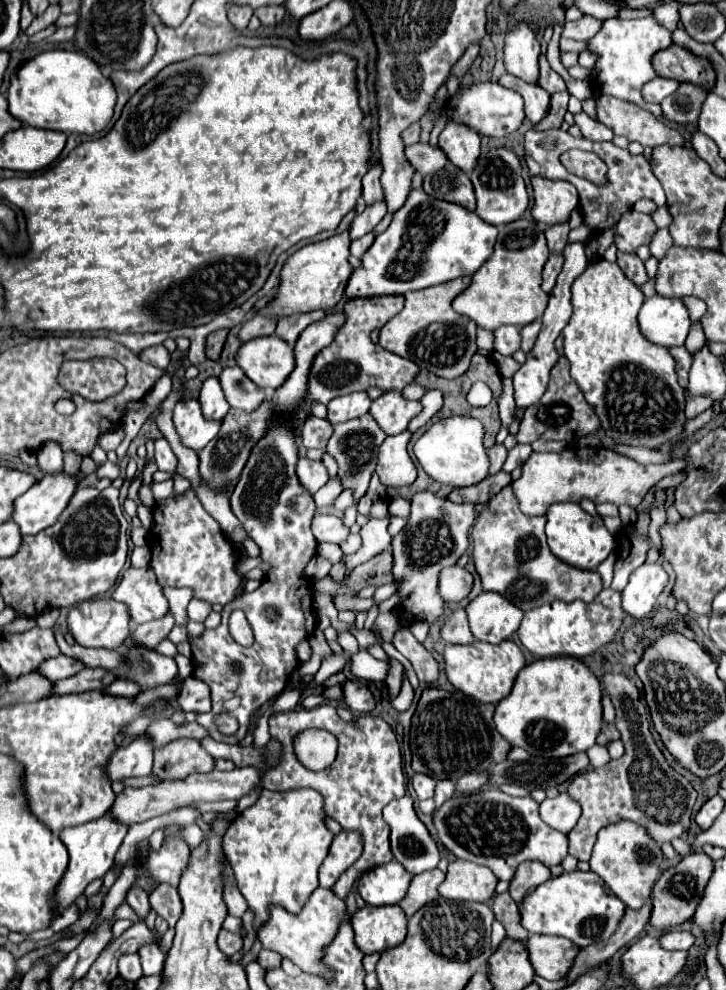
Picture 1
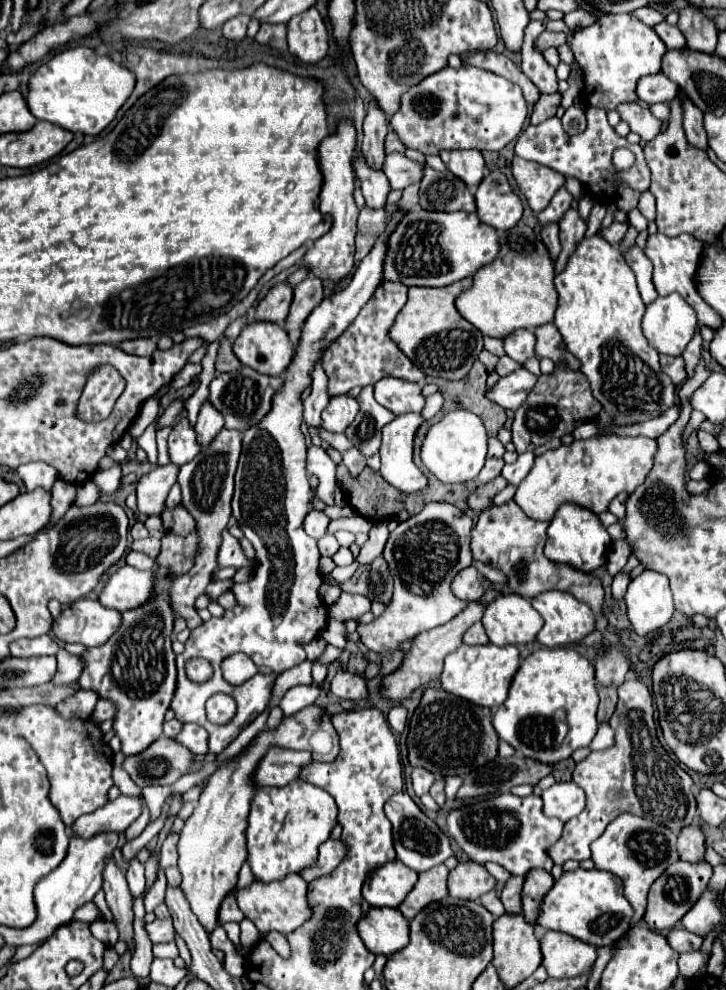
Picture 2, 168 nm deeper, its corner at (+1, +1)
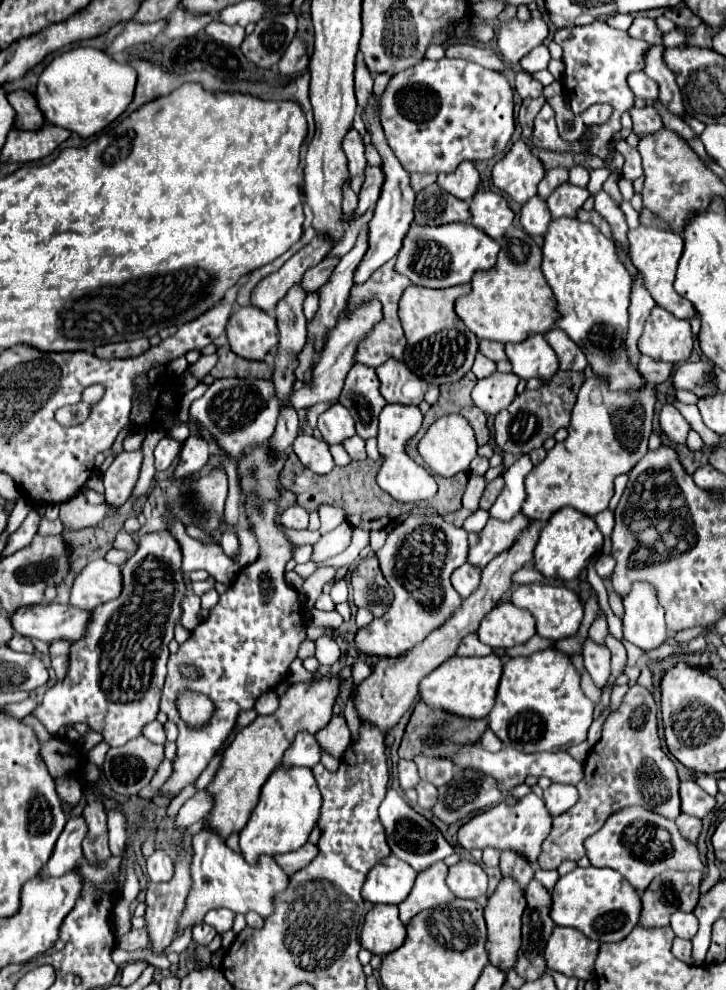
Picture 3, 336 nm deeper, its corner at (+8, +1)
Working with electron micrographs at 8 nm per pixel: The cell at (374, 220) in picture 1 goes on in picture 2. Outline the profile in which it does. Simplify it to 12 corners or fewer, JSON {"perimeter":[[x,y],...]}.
{"perimeter":[[363,154],[353,168],[369,208],[383,208],[391,190],[387,176]]}

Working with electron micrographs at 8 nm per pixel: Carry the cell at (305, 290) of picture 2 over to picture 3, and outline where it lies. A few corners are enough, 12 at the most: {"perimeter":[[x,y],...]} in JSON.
{"perimeter":[[324,258],[310,268],[300,286],[304,292],[318,292],[340,262]]}

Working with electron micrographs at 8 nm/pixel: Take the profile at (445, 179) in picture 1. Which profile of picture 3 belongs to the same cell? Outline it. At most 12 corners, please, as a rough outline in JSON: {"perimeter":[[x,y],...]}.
{"perimeter":[[430,184],[416,194],[416,224],[468,222],[464,200]]}

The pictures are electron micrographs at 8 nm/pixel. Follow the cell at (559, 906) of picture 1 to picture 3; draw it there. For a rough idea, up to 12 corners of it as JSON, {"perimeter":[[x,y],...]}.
{"perimeter":[[576,868],[550,918],[596,942],[624,940],[640,896],[610,868]]}

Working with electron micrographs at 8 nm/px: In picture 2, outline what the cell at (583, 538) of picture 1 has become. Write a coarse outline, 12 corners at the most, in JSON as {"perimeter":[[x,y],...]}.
{"perimeter":[[563,504],[547,528],[545,554],[593,572],[611,538],[597,514]]}

